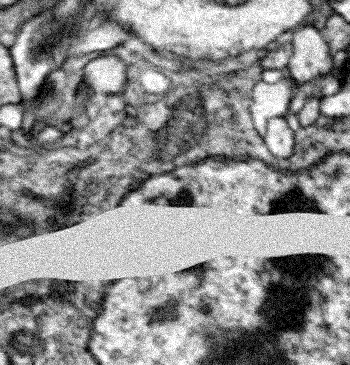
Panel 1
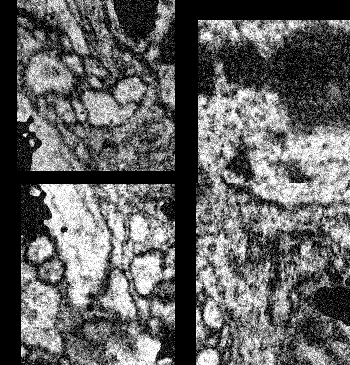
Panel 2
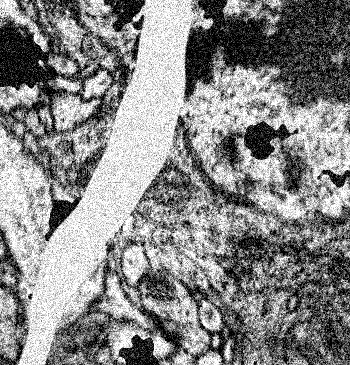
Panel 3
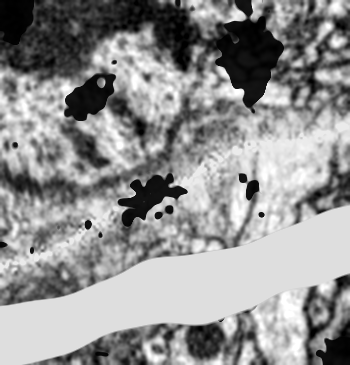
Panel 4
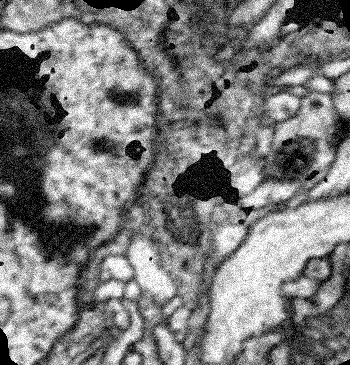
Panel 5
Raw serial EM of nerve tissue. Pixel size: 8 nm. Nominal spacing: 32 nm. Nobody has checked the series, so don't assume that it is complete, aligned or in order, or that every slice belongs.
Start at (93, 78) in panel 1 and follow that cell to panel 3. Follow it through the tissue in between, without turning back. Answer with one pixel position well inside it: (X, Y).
(134, 259)

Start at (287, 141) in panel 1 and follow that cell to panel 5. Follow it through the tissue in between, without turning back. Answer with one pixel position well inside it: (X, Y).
(111, 266)

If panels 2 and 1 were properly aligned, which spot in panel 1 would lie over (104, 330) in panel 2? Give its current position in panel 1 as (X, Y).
(64, 23)

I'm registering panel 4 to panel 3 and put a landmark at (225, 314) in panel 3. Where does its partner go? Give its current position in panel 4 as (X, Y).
(141, 344)

